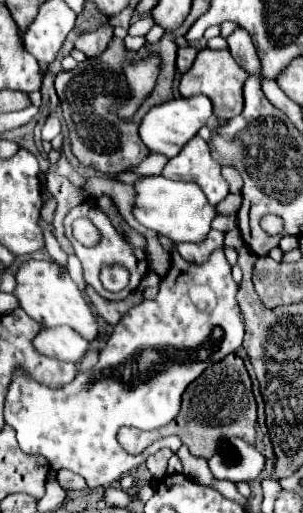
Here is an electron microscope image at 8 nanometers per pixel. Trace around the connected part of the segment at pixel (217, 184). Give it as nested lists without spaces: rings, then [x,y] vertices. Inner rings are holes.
[[[201,136],[191,138],[191,142],[167,162],[163,176],[199,184],[211,204],[219,204],[229,194],[229,184],[221,176],[221,164],[213,160],[209,144]]]

